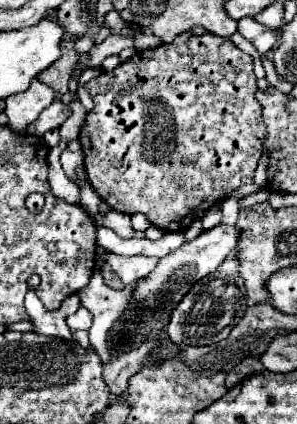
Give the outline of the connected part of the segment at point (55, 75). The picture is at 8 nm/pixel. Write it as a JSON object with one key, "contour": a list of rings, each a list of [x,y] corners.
{"contour":[[[63,39],[59,47],[61,47],[61,57],[51,67],[47,67],[45,71],[39,73],[39,81],[45,83],[47,87],[55,89],[55,93],[63,95],[69,91],[67,83],[79,61],[79,55],[73,49],[73,39]]]}

